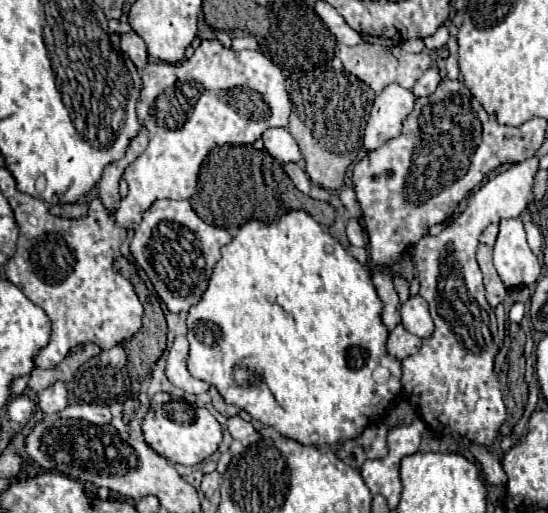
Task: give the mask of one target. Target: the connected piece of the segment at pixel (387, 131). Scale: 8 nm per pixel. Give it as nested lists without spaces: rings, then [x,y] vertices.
[[[389,85],[375,97],[365,127],[365,149],[373,151],[401,133],[401,123],[413,109],[413,93],[399,85]]]

